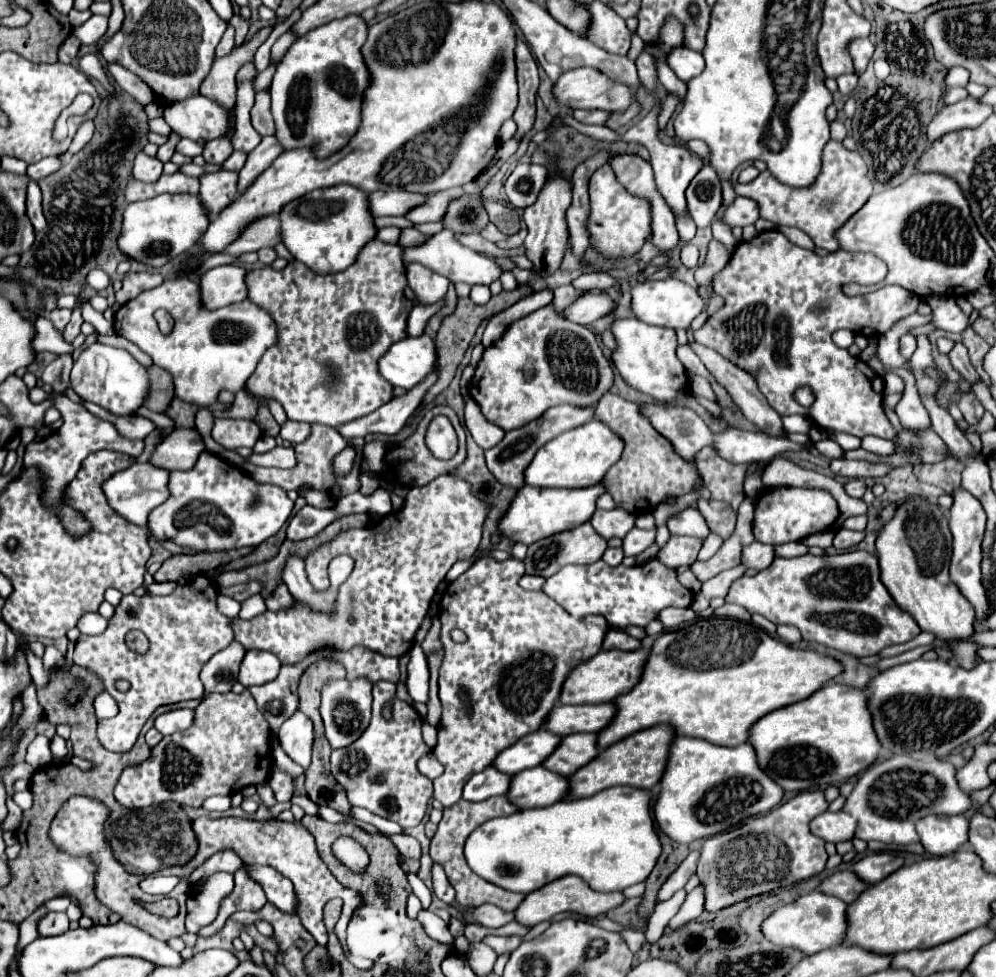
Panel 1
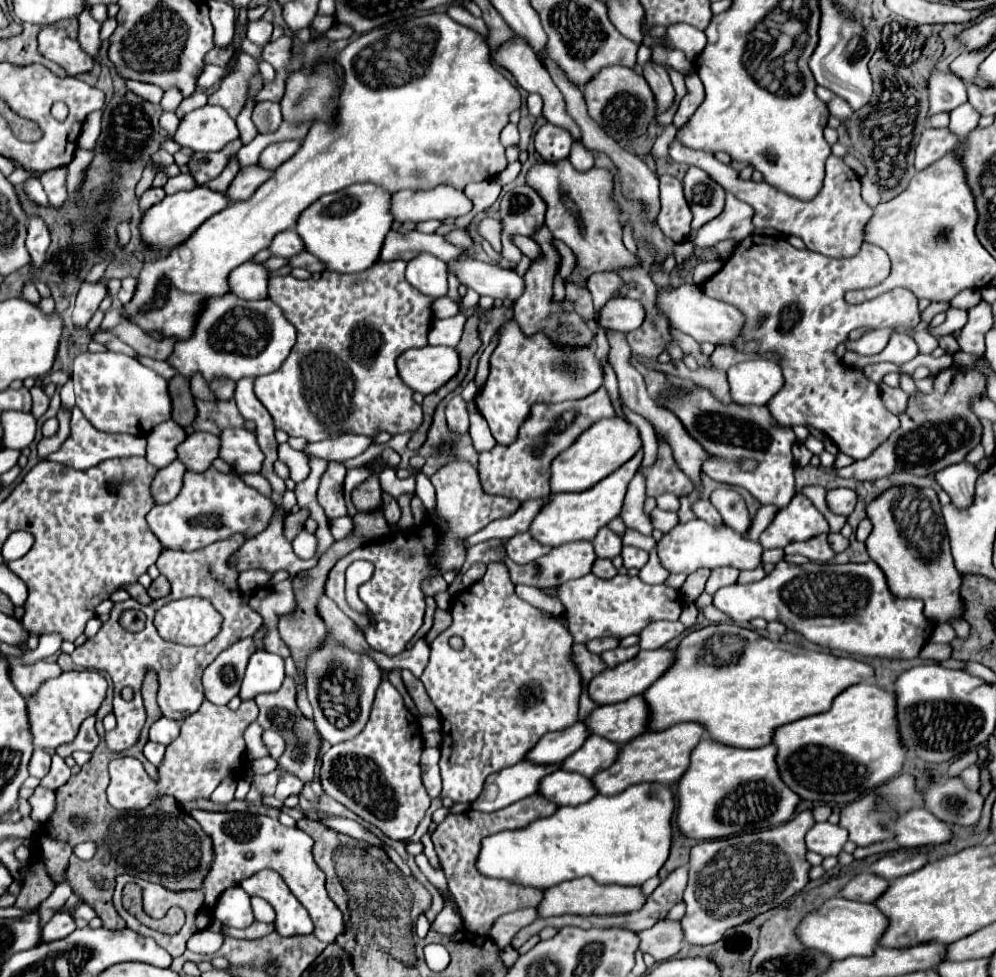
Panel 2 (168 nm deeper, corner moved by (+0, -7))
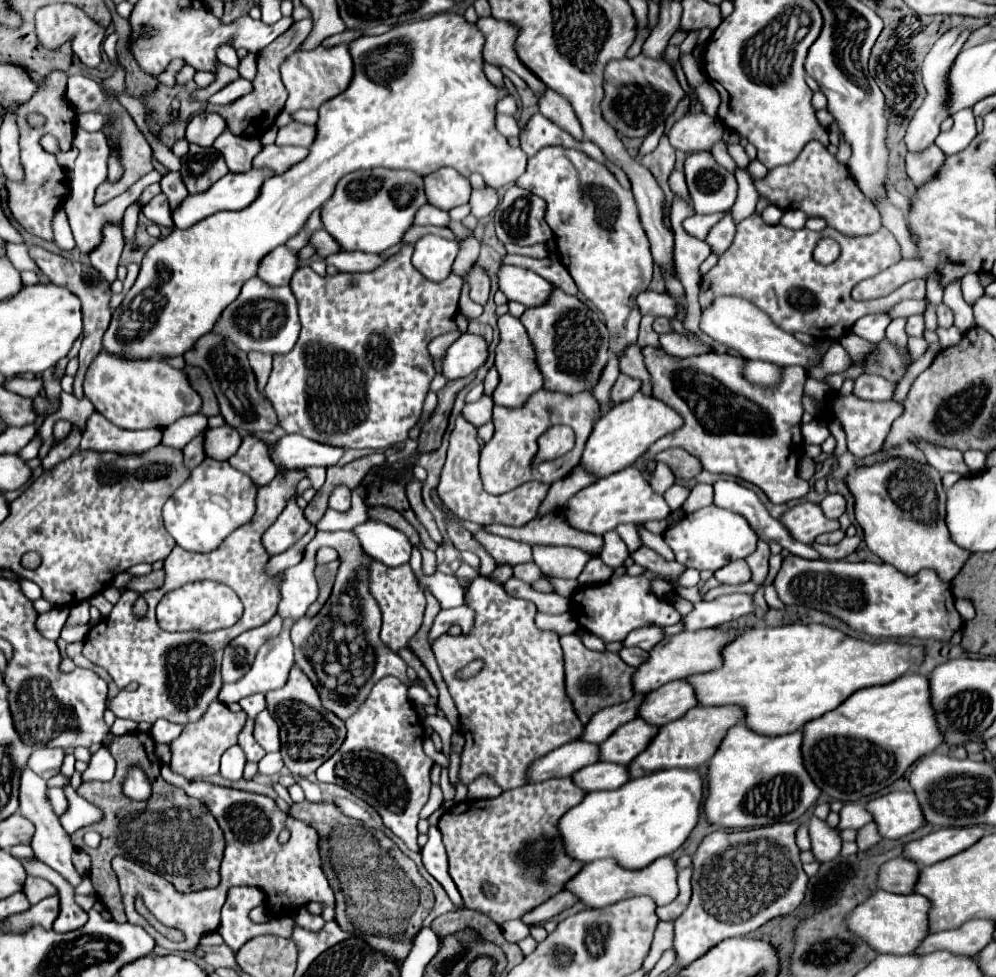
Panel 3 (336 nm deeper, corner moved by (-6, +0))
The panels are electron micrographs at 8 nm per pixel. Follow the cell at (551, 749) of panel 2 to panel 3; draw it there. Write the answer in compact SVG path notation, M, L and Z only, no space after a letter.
M635 694L629 702L623 702L623 704L611 706L611 708L603 708L603 712L597 712L595 716L591 716L591 720L585 724L583 734L577 740L601 744L605 738L609 738L613 734L615 728L637 718L637 706L641 704L641 700L643 700L643 694Z

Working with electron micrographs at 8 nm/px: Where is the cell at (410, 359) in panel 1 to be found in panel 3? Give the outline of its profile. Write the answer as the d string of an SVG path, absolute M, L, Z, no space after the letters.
M463 334L461 338L457 338L445 352L445 356L441 358L441 374L449 380L455 380L455 378L463 378L463 376L469 376L473 370L479 370L483 366L483 362L487 360L487 342L479 336L473 336L473 334Z

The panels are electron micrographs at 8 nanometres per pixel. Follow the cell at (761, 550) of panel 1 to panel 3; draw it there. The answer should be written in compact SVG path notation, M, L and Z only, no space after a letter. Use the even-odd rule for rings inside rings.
M713 504L693 514L687 514L675 528L665 532L665 542L673 548L675 560L679 564L711 572L723 568L731 560L747 558L749 554L753 554L757 548L757 540L757 534L747 524L747 520L743 520L743 516L735 516L735 512L717 508ZM701 564L705 566L701 568Z

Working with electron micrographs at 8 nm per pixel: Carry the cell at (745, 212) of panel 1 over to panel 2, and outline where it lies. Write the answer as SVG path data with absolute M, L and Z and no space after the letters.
M727 193L723 213L717 215L715 219L711 219L709 223L705 223L705 227L701 227L697 231L695 245L713 247L715 243L719 243L723 239L741 241L755 231L751 217L753 217L753 209L747 203L739 201L733 193Z

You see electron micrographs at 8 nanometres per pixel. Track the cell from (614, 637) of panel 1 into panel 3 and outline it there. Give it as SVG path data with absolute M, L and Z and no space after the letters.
M621 648L619 650L619 656L629 664L629 666L639 666L645 658L647 658L647 652L641 650L641 648Z

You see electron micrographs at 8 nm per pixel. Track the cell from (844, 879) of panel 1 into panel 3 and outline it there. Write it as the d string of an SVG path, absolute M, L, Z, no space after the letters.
M907 858L887 860L877 872L877 888L893 894L911 894L919 866Z

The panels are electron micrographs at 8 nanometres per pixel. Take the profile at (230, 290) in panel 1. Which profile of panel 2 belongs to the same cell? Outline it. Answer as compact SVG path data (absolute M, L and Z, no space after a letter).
M247 261L247 263L239 265L229 275L229 285L231 285L231 293L241 295L241 299L265 299L267 297L267 285L269 285L269 269L263 263Z

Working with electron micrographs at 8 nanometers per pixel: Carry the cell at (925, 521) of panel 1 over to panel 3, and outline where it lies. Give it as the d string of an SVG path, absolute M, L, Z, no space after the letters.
M887 460L875 466L863 466L847 476L849 490L855 496L855 518L865 532L865 542L871 552L875 552L883 562L895 566L905 576L915 576L923 568L931 568L943 582L951 582L963 568L969 552L959 548L945 524L945 488L941 484L941 474L929 464L919 464L913 460Z

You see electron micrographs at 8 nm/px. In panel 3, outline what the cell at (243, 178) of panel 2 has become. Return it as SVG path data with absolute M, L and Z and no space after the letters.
M263 146L263 150L255 156L253 168L271 168L273 174L283 174L293 164L307 156L307 148L293 148L293 146Z

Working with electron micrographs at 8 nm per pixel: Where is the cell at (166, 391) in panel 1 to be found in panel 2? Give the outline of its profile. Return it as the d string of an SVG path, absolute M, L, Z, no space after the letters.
M175 375L169 381L169 393L173 401L173 421L177 421L183 427L193 425L197 417L197 407L189 391L189 381L183 375Z

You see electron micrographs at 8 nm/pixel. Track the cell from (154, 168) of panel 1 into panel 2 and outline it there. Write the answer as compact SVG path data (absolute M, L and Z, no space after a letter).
M147 189L145 193L143 193L143 197L139 199L139 209L141 211L147 211L149 207L153 207L155 203L159 203L159 201L163 201L163 197L165 197L165 191L163 189Z

